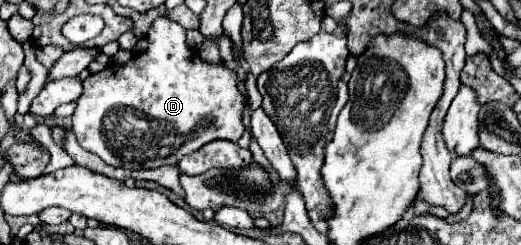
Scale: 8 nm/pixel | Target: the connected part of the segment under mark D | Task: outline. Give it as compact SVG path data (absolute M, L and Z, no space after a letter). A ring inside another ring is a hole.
M166 16L154 20L146 40L148 47L136 58L130 58L126 64L110 64L102 72L90 74L84 80L84 94L80 96L72 114L72 132L78 144L100 156L110 166L140 170L146 166L156 168L162 164L176 164L182 156L200 150L212 140L238 142L244 132L242 114L246 108L246 98L236 86L236 72L202 60L196 50L188 48L186 30Z

